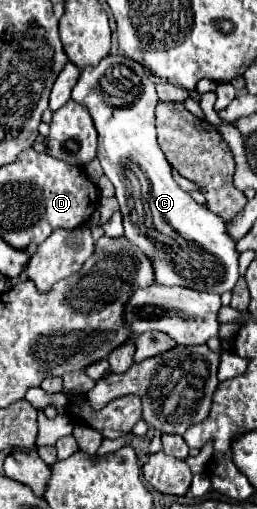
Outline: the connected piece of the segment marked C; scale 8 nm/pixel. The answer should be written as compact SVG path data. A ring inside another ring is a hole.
M107 56L97 66L87 66L81 70L79 82L75 84L71 98L77 104L85 106L95 122L95 128L99 132L97 158L101 162L103 174L115 186L115 198L123 214L125 236L127 240L131 240L131 244L135 244L137 248L147 252L147 256L151 256L151 262L155 264L155 282L163 286L185 286L185 288L217 292L217 294L231 292L239 280L239 254L235 250L235 240L227 236L225 222L217 214L197 204L191 198L191 194L183 192L177 186L177 182L171 178L171 166L157 144L157 132L155 132L157 92L155 92L155 84L149 78L149 72L141 64L125 56ZM127 162L137 164L141 176L127 176L125 174Z

